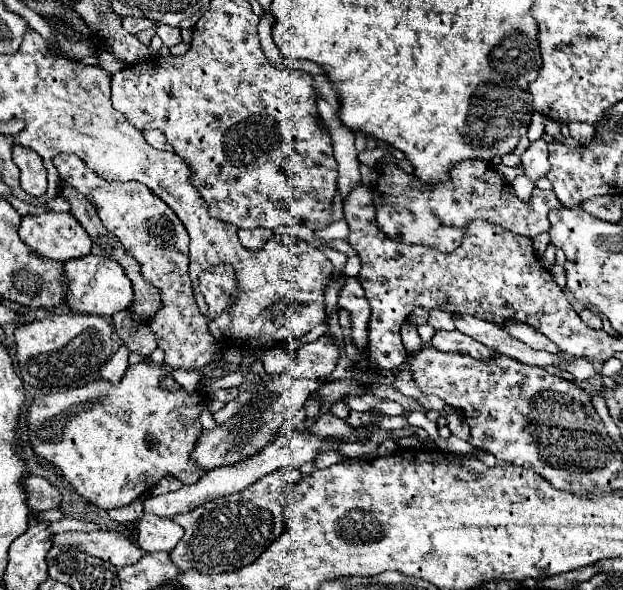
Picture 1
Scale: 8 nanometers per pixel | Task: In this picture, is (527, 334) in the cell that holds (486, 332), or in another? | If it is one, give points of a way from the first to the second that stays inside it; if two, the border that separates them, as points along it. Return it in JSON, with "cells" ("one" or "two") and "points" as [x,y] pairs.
{"cells":"two","points":[[501,325],[507,334],[523,341],[532,349],[562,354]]}

